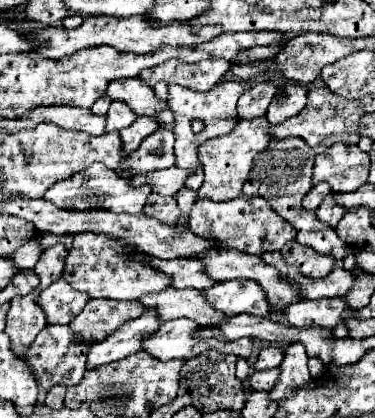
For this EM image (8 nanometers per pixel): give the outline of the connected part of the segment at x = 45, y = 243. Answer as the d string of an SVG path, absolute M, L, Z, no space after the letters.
M42 233L42 249L48 249L56 243L64 243L66 249L70 249L70 241L72 241L72 235L66 235L66 237L58 237L54 233Z

